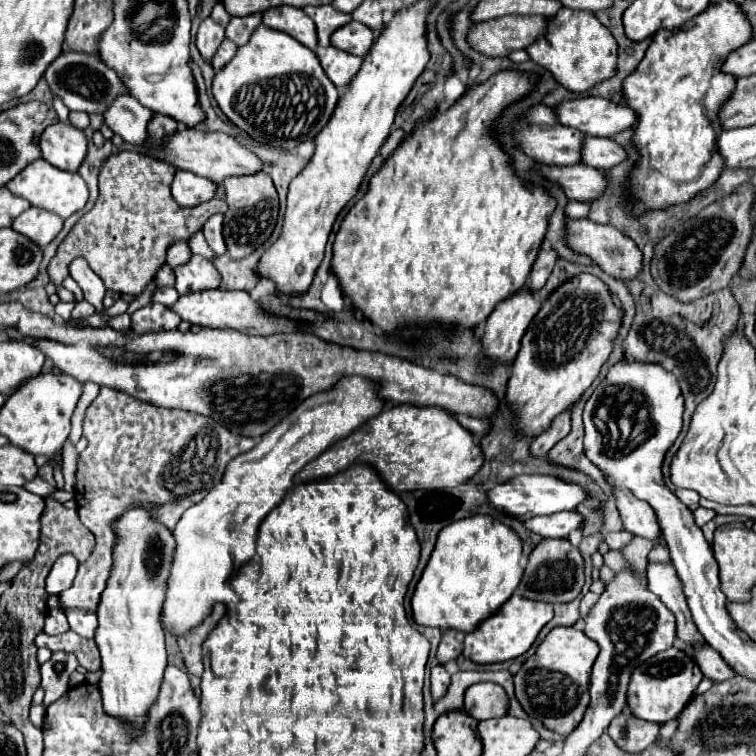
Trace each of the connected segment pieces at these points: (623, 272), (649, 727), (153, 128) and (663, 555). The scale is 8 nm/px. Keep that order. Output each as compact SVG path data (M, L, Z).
M567 219L567 243L581 253L587 253L605 273L615 279L633 279L643 271L643 253L635 241L609 225L597 225L591 219Z
M621 713L611 721L607 733L619 749L627 753L639 753L657 741L659 727L659 723L643 721L631 713Z
M155 113L155 115L153 115L153 119L149 121L147 129L149 129L149 135L153 137L155 145L159 145L159 141L161 141L167 133L173 133L173 131L177 129L177 121L175 121L175 119L171 119L169 115Z
M662 545L655 546L647 555L647 559L649 563L671 562L668 548Z

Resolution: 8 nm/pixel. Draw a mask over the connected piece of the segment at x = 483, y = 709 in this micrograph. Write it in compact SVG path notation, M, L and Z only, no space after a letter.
M475 683L465 693L465 713L477 721L501 717L507 713L509 699L501 685L495 683Z

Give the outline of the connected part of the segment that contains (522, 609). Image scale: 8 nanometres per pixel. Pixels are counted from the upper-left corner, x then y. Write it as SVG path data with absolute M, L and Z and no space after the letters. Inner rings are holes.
M515 593L499 611L495 611L491 617L481 621L473 633L465 635L463 657L473 663L497 663L497 661L515 659L533 645L541 627L547 621L551 621L551 617L553 617L553 605L527 601L519 593Z

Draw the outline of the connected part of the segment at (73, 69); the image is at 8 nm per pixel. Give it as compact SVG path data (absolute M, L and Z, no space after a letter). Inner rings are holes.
M61 53L45 71L45 79L51 87L51 93L59 95L63 103L71 111L85 111L85 113L103 113L107 105L119 93L127 93L127 87L119 81L113 69L105 67L99 55L83 55L83 53Z

